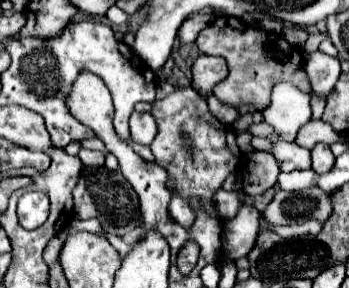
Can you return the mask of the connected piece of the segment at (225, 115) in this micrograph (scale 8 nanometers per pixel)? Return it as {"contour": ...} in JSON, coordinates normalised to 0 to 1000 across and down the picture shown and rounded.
{"contour":[[[607,326],[607,333],[596,333],[590,340],[590,354],[596,354],[596,368],[602,368],[602,389],[625,410],[625,417],[636,417],[636,424],[648,424],[648,431],[665,431],[688,396],[676,396],[676,382],[665,382],[665,368],[630,368],[630,347]]]}

